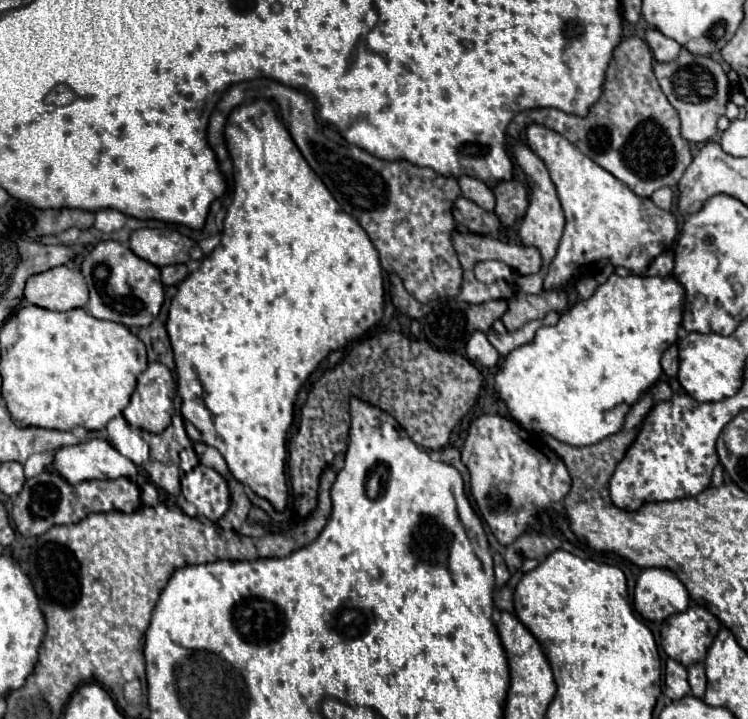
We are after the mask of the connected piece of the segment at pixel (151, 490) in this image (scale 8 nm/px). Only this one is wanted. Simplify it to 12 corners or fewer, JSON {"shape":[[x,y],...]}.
{"shape":[[152,483],[142,487],[142,501],[158,505],[158,489]]}

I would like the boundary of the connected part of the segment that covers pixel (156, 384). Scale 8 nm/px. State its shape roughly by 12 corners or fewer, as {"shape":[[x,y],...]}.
{"shape":[[150,363],[122,415],[162,433],[172,419],[174,379]]}

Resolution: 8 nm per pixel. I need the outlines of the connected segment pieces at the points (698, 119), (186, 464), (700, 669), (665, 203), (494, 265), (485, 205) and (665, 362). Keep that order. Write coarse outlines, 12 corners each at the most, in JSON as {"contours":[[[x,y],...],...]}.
{"contours":[[[686,49],[654,73],[682,137],[708,143],[730,95],[710,57]],[[193,447],[180,455],[180,469],[190,472],[199,464]],[[702,663],[688,667],[692,695],[702,699],[706,673]],[[660,187],[650,199],[656,207],[670,211],[672,189]],[[498,261],[476,263],[474,275],[482,283],[510,281],[512,269]],[[462,175],[462,195],[486,211],[494,209],[494,193],[480,179]],[[670,345],[662,355],[662,369],[668,377],[678,371],[678,347]]]}

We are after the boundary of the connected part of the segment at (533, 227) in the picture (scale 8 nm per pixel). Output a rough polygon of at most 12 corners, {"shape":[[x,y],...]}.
{"shape":[[526,145],[512,155],[530,187],[518,235],[542,253],[538,275],[518,289],[540,293],[558,251],[564,213],[546,165]]}

